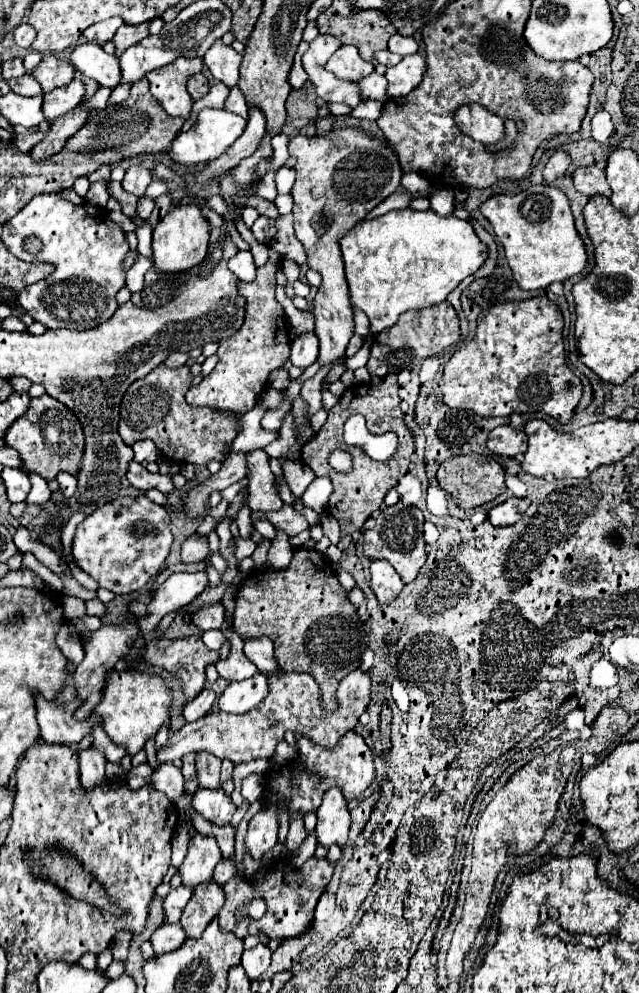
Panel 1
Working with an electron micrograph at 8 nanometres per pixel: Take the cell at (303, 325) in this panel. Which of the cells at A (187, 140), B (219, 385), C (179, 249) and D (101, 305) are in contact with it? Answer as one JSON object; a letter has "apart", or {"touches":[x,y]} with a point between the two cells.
{"A":"apart","B":{"touches":[282,307]},"C":"apart","D":"apart"}

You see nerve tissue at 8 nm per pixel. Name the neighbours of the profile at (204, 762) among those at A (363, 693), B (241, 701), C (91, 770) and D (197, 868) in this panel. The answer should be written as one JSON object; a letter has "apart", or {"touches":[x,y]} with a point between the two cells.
{"A":{"touches":[209,752]},"B":"apart","C":"apart","D":"apart"}

